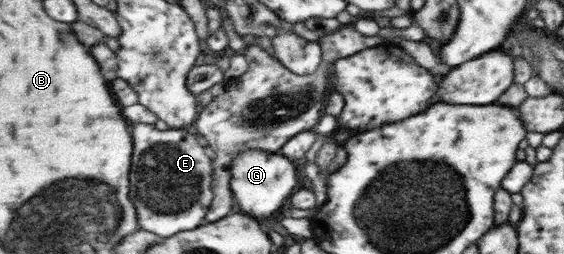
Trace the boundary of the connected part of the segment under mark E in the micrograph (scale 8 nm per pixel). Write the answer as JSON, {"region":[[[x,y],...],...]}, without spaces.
{"region":[[[133,123],[133,146],[137,146],[137,154],[133,154],[133,174],[129,174],[129,194],[133,194],[133,206],[137,206],[137,218],[141,218],[140,229],[167,238],[199,226],[211,202],[212,150],[199,145],[195,136],[183,130],[161,131],[141,123]]]}

